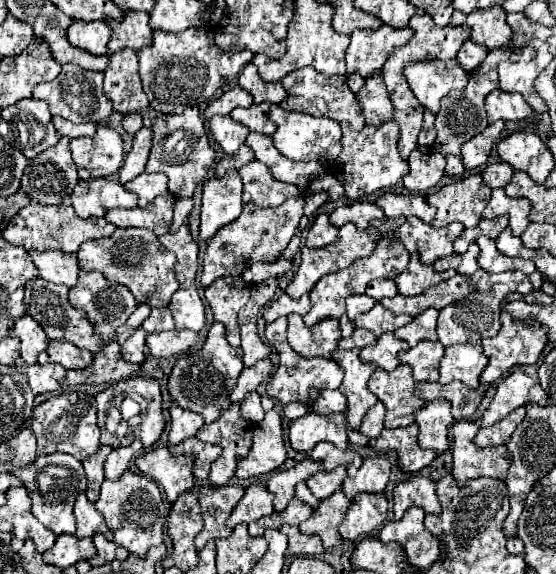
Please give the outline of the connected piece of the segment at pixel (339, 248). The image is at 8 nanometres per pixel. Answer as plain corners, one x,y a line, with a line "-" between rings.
348,223
346,227
340,227
340,233
338,233
338,237
336,237
336,241
332,245
322,247
322,249
308,249
308,247
304,247
298,273
294,275
294,279
286,287
286,293
292,299
300,299
304,293
310,293
310,289
318,283
320,277
324,277
328,273
334,273
338,269
344,269
350,263
354,263
356,259
360,259
360,257
370,257
376,251
376,245
378,245
380,239
382,239
382,235
380,235
380,231
376,227
368,227
368,229
362,231
362,229
354,227
354,223

